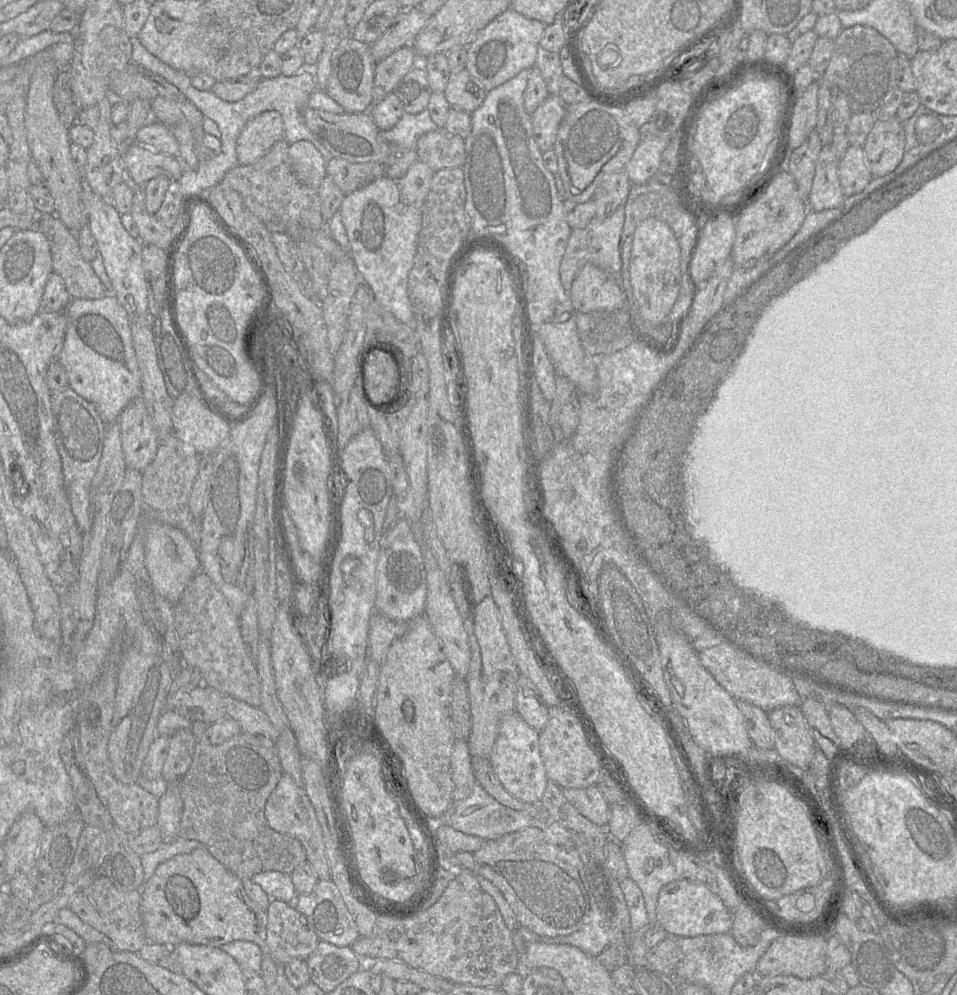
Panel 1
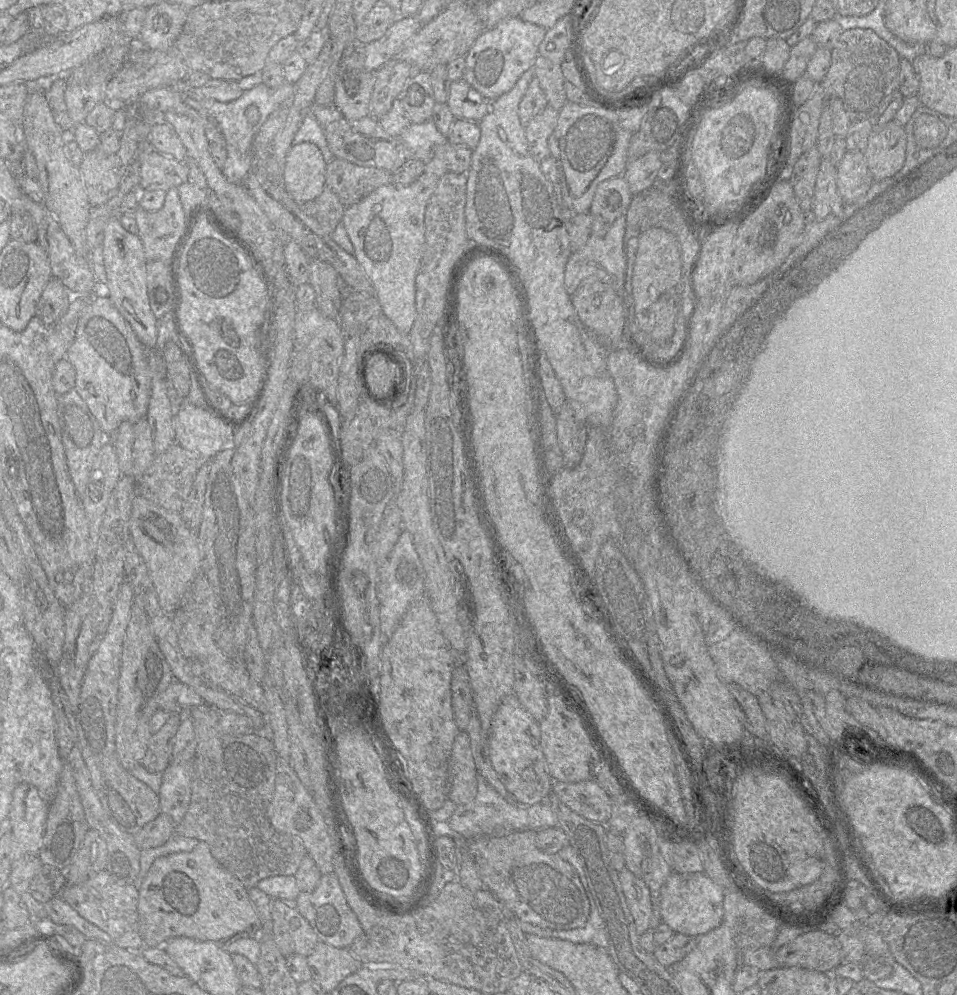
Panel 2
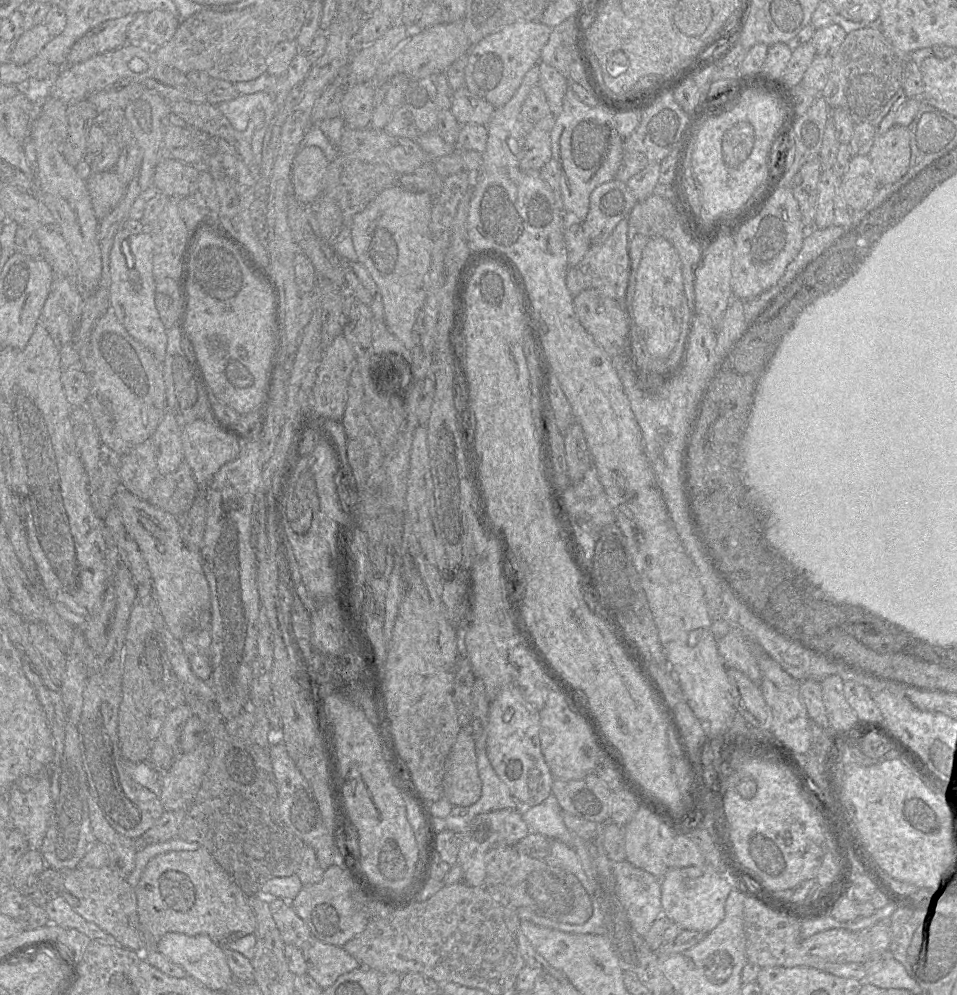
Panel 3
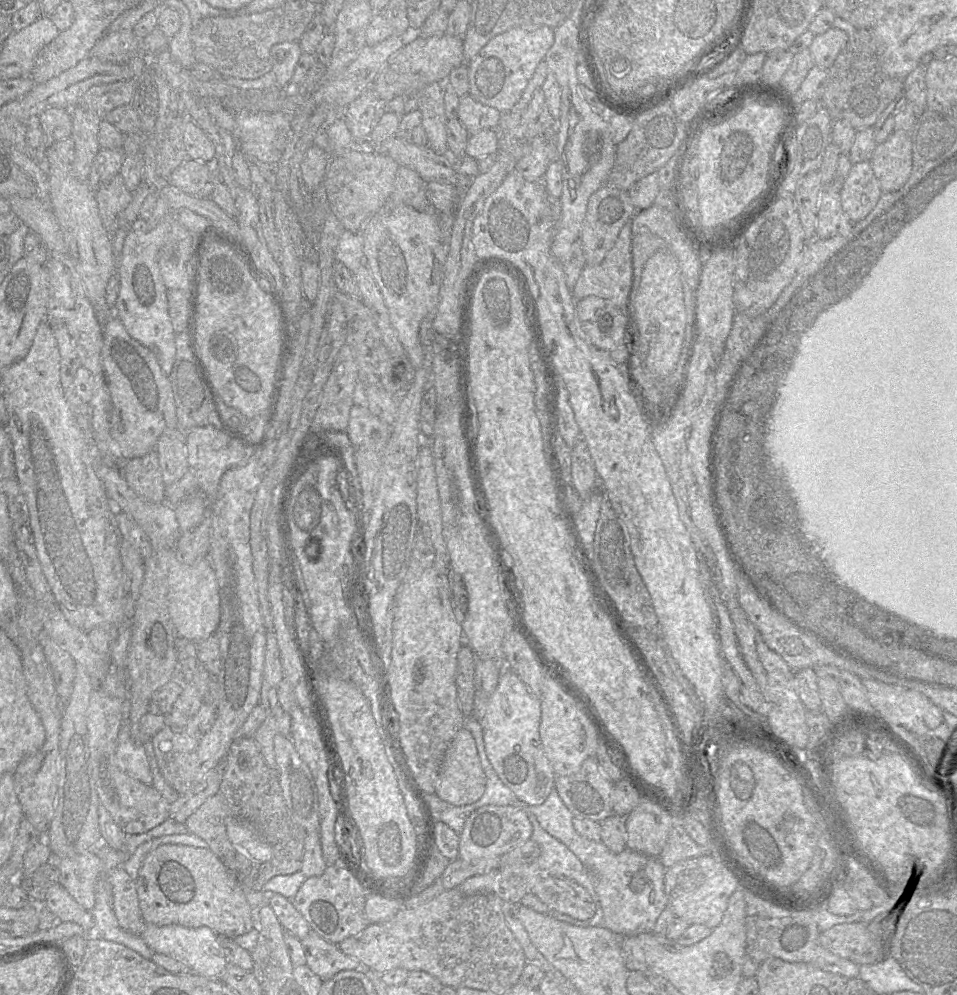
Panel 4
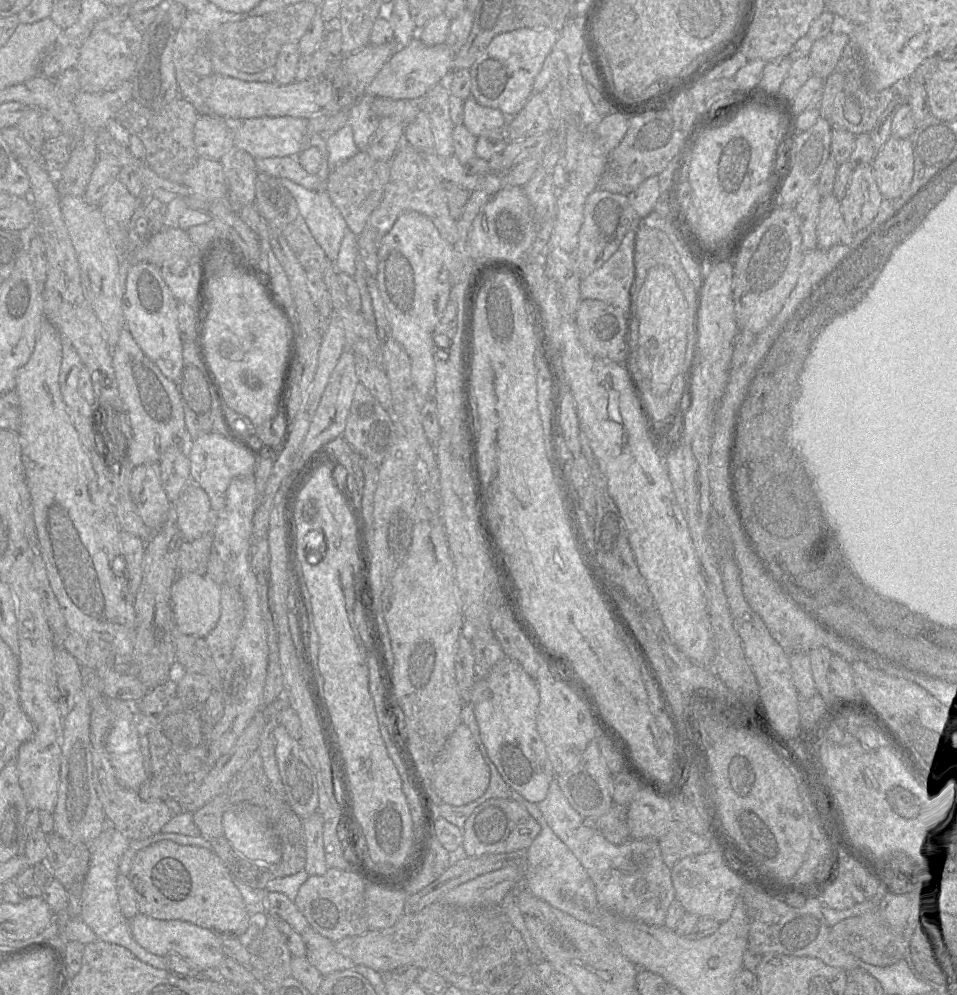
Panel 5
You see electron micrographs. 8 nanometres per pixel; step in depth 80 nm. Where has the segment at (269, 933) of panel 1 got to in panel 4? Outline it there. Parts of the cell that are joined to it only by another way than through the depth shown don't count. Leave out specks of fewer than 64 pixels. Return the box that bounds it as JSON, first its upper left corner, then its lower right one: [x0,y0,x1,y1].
[268,894,310,940]

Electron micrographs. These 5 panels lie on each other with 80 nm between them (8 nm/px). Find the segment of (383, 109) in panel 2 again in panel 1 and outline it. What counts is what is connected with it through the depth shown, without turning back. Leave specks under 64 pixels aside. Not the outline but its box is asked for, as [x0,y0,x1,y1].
[373,44,418,104]

